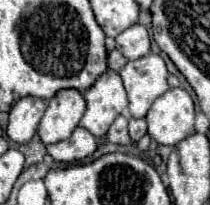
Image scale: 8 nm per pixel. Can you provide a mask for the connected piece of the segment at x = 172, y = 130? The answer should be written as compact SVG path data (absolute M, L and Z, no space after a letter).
M170 88L150 108L148 134L158 144L174 146L194 134L194 100L182 88Z

